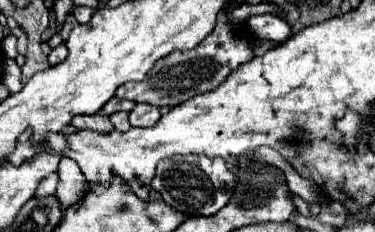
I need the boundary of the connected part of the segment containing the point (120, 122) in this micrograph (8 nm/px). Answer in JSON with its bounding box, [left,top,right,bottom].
[110,112,132,132]

